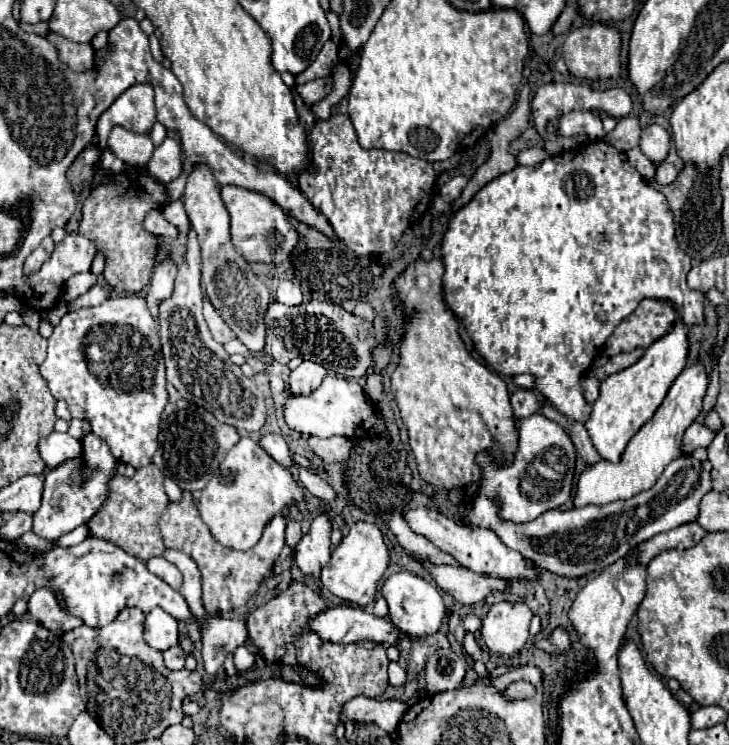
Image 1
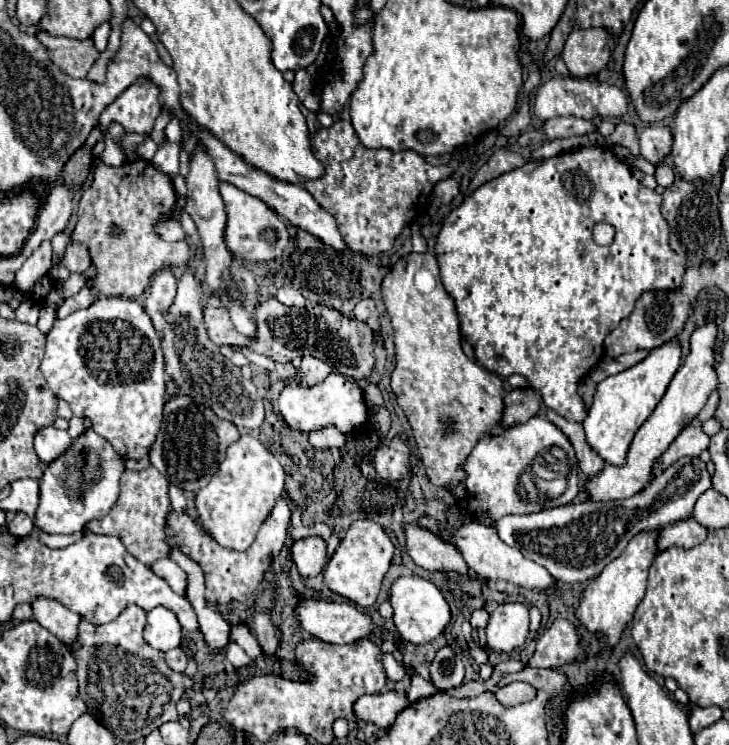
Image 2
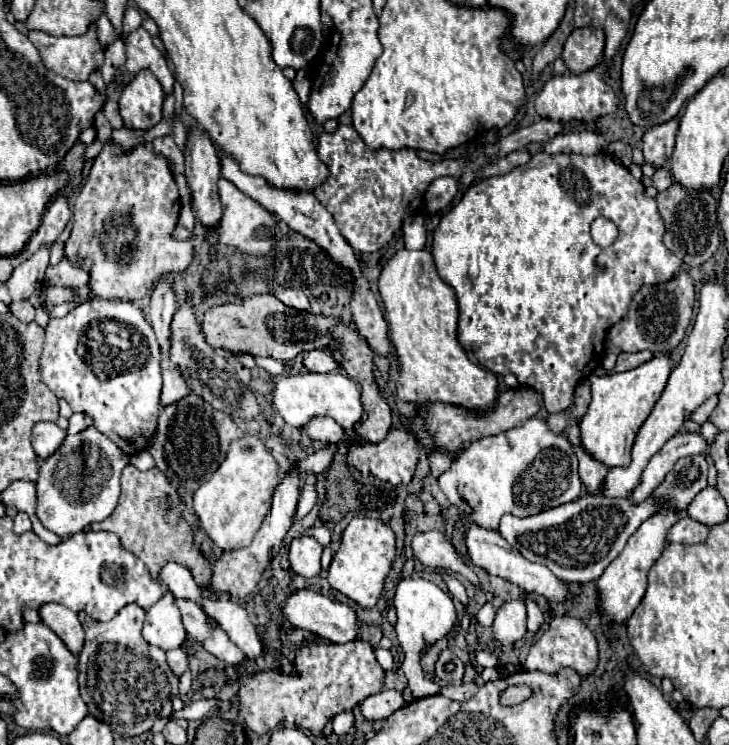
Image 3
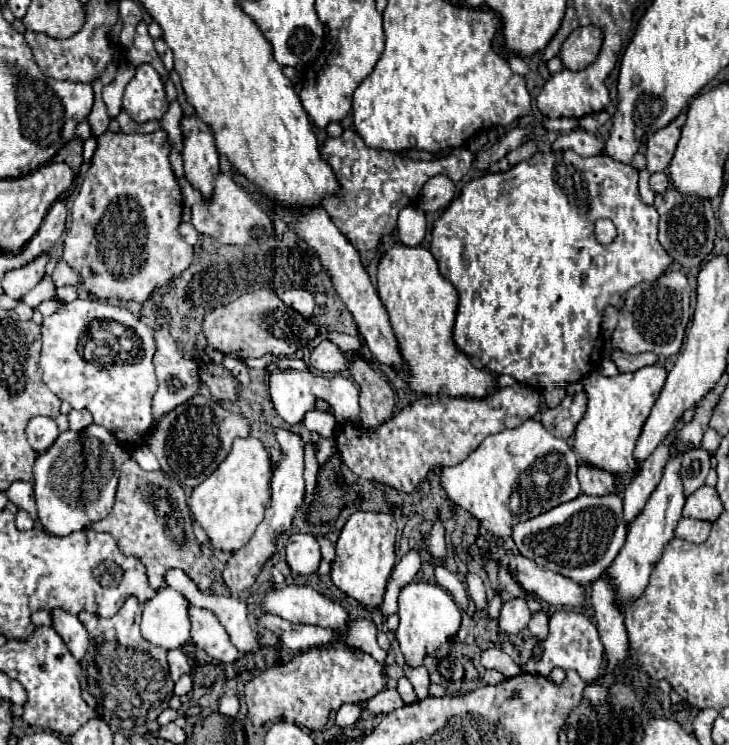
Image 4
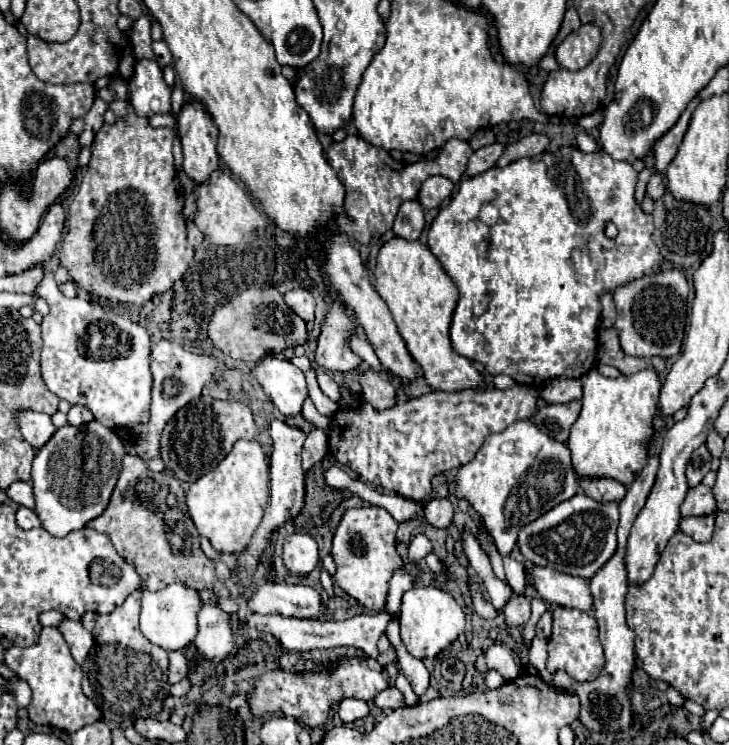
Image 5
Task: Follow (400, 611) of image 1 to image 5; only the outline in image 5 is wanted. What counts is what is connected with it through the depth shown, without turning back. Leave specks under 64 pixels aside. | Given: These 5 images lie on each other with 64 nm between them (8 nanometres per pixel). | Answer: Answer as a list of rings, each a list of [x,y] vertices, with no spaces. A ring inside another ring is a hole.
[[[410,588],[402,598],[402,608],[398,614],[400,628],[402,628],[402,640],[408,648],[408,652],[414,658],[434,658],[444,648],[448,648],[462,632],[464,632],[464,610],[460,604],[444,590],[440,588]]]

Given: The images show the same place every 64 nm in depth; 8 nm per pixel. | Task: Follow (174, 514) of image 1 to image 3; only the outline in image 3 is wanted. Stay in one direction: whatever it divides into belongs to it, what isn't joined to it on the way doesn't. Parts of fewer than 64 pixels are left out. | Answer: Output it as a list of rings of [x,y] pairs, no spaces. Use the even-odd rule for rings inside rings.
[[[290,468],[282,480],[278,482],[276,486],[276,492],[274,492],[274,500],[272,500],[272,508],[270,512],[266,514],[260,530],[256,532],[254,540],[250,546],[246,548],[240,548],[240,550],[232,550],[232,552],[224,552],[218,562],[212,566],[214,574],[212,574],[212,582],[210,582],[210,590],[212,592],[228,592],[232,594],[234,598],[244,598],[248,596],[250,592],[256,590],[256,584],[264,572],[264,568],[270,564],[270,560],[278,554],[280,550],[280,544],[286,536],[286,532],[290,530],[292,526],[292,518],[296,514],[296,504],[298,504],[298,498],[300,498],[300,488],[302,488],[302,480],[300,480],[300,472],[298,468]]]

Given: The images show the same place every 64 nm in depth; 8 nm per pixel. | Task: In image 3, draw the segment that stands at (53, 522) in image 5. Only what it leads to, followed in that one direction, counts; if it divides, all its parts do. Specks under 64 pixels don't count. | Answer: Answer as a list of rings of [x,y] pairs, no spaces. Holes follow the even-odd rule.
[[[94,426],[74,436],[68,434],[60,448],[48,456],[48,460],[42,460],[38,468],[36,514],[44,528],[66,538],[84,530],[92,522],[108,518],[118,504],[120,472],[128,460],[130,458],[124,456],[124,452],[120,452],[120,448]]]

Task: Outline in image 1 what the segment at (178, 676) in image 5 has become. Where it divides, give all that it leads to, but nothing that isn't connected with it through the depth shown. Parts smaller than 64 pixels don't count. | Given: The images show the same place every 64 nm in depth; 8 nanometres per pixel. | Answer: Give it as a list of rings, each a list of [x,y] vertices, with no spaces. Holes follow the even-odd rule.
[[[172,646],[164,652],[164,664],[170,668],[170,670],[182,670],[184,668],[184,660],[186,660],[186,654],[182,652],[180,646]]]

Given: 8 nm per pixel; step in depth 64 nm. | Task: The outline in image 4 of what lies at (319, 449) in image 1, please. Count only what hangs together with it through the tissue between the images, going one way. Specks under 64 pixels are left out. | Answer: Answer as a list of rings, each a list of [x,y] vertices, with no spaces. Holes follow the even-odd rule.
[[[318,410],[306,412],[302,422],[310,432],[316,432],[318,436],[324,436],[324,438],[334,438],[334,432],[336,432],[336,426],[338,426],[338,422],[332,414],[324,414],[324,412],[318,412]]]

